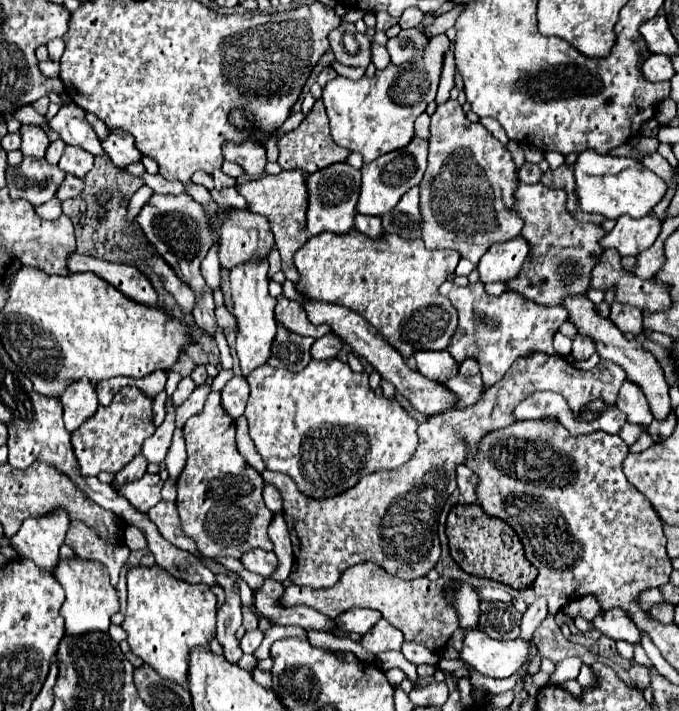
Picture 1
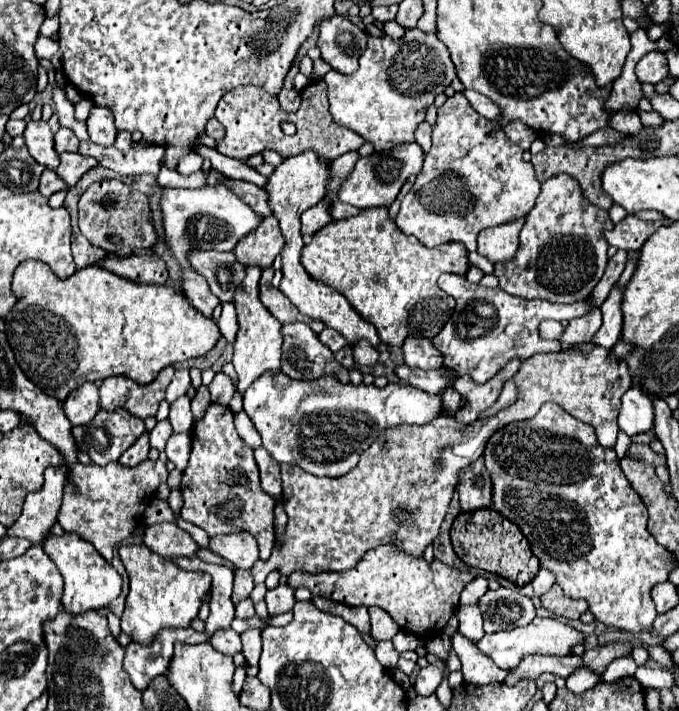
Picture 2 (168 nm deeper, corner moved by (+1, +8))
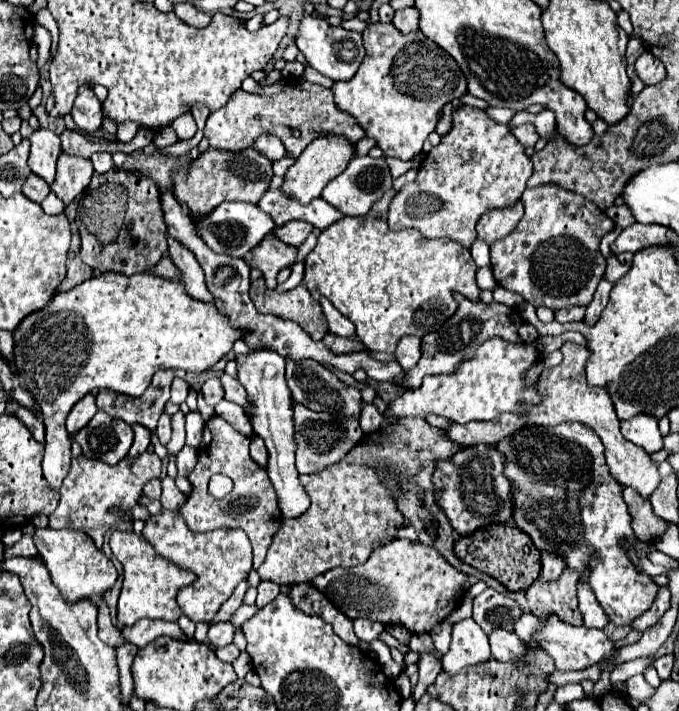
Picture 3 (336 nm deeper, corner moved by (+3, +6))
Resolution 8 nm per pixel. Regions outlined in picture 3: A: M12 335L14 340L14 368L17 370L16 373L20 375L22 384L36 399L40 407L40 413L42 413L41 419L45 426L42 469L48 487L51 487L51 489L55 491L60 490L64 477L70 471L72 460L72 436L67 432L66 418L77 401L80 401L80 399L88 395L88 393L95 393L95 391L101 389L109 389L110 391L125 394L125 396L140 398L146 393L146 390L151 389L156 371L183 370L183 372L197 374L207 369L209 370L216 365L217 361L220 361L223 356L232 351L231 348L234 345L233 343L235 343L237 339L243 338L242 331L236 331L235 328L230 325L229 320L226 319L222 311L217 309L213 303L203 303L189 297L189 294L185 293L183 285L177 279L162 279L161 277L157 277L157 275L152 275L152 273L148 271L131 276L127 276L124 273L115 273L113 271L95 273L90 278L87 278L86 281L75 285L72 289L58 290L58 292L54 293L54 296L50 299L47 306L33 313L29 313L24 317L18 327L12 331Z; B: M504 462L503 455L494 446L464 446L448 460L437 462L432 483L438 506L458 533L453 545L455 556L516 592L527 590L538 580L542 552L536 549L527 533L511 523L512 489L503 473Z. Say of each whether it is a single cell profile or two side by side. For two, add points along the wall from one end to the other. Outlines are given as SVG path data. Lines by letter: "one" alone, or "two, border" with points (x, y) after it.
A: one
B: two, border (510, 523), (496, 522), (487, 524), (469, 534), (458, 536)

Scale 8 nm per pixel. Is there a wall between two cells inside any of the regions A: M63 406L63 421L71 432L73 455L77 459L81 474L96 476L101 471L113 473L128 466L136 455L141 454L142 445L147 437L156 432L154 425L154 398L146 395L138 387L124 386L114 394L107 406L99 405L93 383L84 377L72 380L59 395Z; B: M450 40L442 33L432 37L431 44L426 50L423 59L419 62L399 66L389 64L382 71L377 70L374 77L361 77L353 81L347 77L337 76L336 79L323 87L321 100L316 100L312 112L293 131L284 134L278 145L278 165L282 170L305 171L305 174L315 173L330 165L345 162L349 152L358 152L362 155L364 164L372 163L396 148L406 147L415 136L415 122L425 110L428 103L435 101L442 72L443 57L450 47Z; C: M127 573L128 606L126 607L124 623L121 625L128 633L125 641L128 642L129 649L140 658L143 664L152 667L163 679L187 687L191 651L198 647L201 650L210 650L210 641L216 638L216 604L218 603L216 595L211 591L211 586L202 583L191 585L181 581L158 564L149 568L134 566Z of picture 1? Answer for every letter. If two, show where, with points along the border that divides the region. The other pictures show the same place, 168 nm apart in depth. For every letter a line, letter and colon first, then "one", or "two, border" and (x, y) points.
A: two, border (99, 405), (91, 415), (70, 431)
B: two, border (322, 100), (331, 137), (340, 146), (349, 151)
C: one

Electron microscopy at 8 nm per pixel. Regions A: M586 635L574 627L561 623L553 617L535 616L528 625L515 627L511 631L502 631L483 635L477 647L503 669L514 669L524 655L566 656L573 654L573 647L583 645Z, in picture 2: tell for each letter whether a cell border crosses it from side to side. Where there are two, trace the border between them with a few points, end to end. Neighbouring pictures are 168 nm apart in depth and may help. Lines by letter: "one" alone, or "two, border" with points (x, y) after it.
A: one

